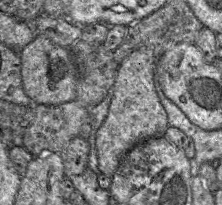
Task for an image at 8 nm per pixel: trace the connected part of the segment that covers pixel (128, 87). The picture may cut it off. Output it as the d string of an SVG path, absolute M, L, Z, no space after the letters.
M149 48L133 51L119 65L113 85L108 114L96 133L96 155L102 174L112 177L124 155L136 144L163 136L169 127L168 118L154 87L155 57Z

